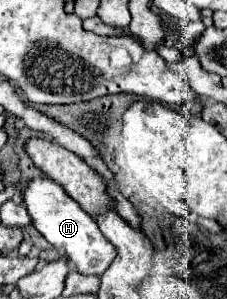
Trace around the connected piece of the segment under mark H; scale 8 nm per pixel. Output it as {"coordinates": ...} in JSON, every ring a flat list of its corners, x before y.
{"coordinates":[[38,177,30,181,24,201,34,227,44,235,44,239,50,245,58,249,58,253,68,255,68,259,74,263,78,273,102,275,112,265,116,257,114,245,106,237,102,237,98,223,68,193,64,193,64,189,58,183,54,183,48,177]]}

